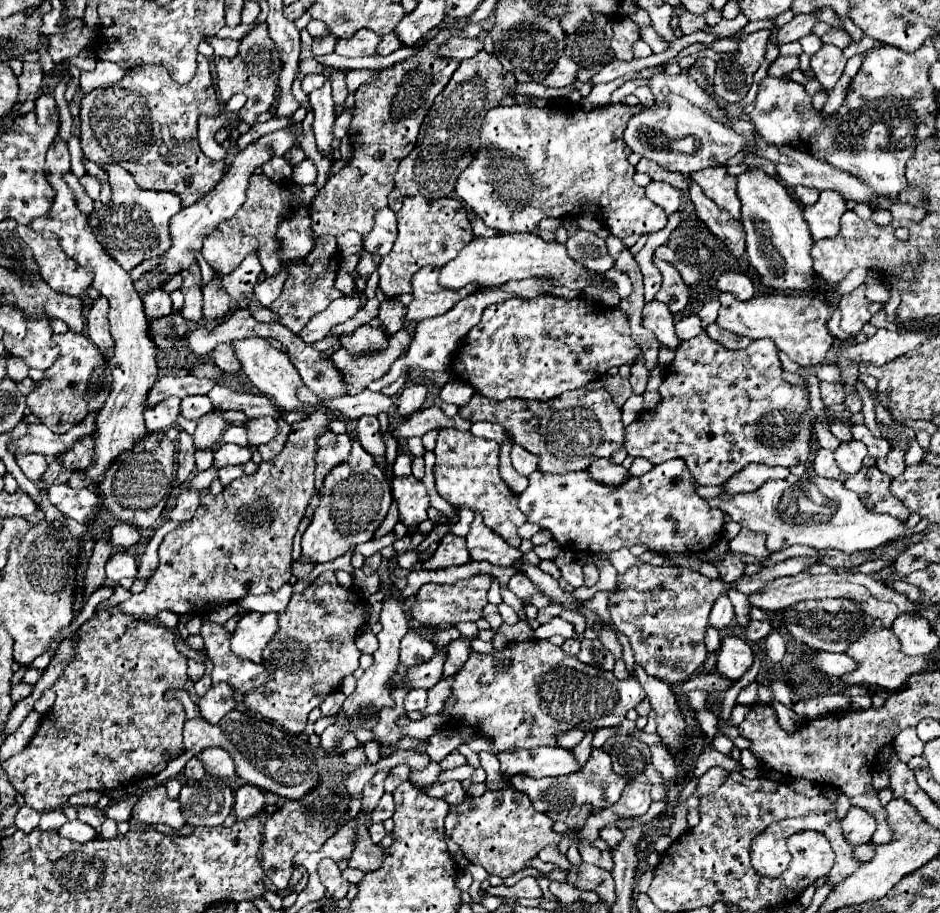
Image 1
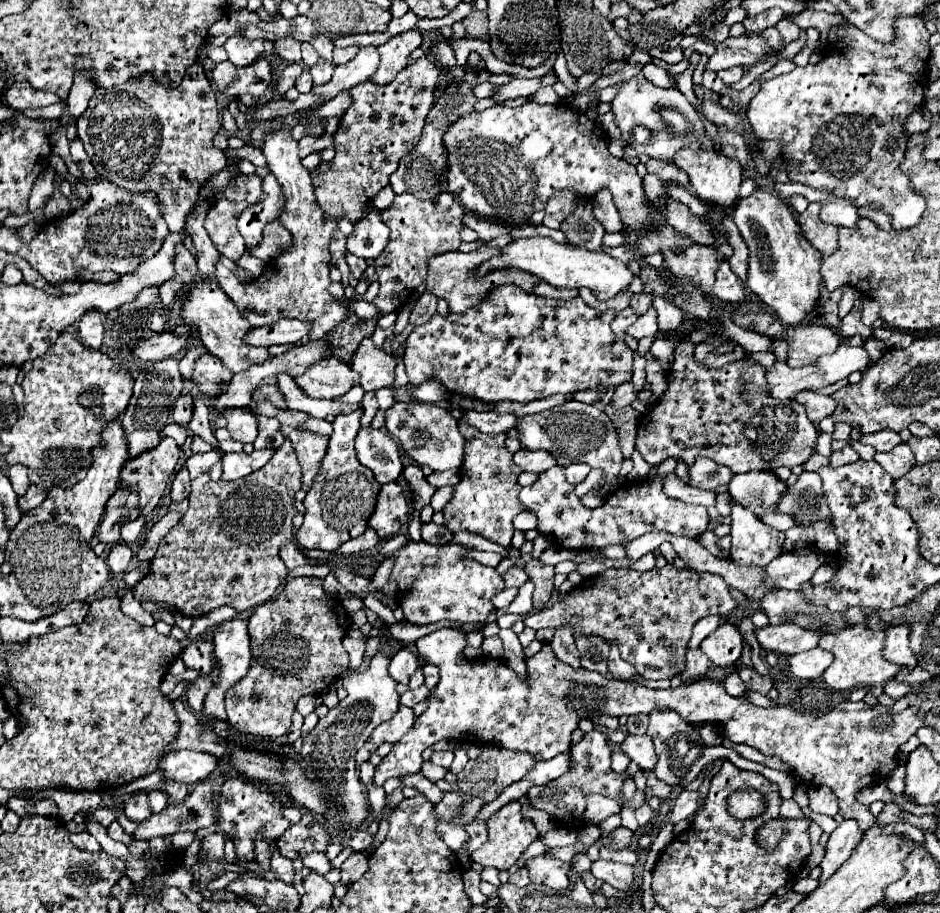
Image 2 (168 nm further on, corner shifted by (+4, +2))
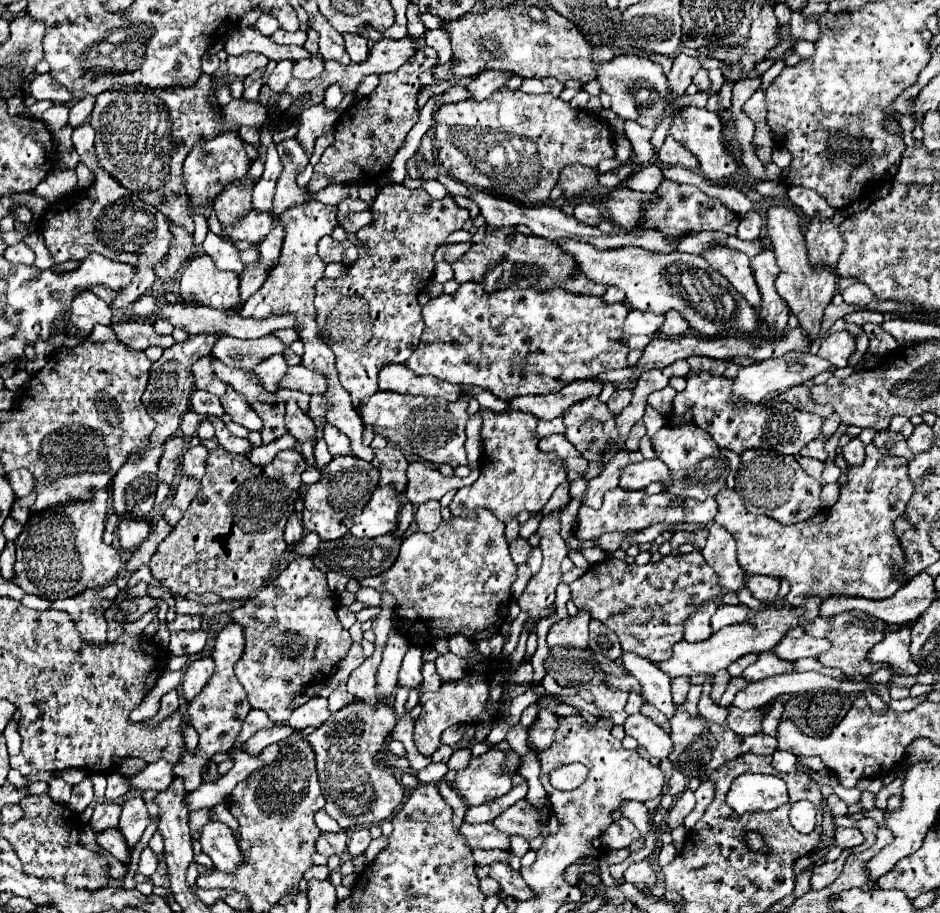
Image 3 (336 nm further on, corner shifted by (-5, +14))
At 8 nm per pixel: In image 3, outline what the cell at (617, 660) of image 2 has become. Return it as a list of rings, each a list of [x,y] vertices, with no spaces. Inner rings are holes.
[[[622,652],[622,664],[642,686],[644,700],[656,706],[670,720],[670,716],[674,716],[676,712],[676,706],[670,696],[670,678],[662,670],[658,670],[656,664],[636,656],[634,652]]]

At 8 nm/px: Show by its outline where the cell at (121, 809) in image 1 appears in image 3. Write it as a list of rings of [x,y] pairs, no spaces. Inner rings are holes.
[[[100,802],[94,806],[94,814],[90,820],[90,828],[94,834],[104,832],[106,828],[118,828],[120,806],[114,802]]]

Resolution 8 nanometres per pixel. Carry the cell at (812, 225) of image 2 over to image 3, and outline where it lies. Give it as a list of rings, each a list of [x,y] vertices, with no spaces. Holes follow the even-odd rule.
[[[812,218],[806,232],[806,248],[812,266],[820,266],[820,264],[832,266],[838,262],[842,254],[844,240],[838,228],[834,228],[832,220]]]

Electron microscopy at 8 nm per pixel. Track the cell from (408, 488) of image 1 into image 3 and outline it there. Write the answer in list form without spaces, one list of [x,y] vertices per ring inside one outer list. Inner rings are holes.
[[[392,486],[376,488],[362,512],[346,520],[346,528],[356,538],[376,538],[390,534],[392,530],[396,530],[400,506],[400,496]]]

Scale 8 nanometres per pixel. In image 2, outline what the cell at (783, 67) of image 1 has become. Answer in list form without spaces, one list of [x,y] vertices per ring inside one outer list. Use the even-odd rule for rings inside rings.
[[[805,30],[801,32],[801,36],[795,40],[795,42],[789,42],[781,52],[779,52],[779,60],[785,60],[785,58],[793,58],[801,48],[803,48],[803,44],[805,44]]]

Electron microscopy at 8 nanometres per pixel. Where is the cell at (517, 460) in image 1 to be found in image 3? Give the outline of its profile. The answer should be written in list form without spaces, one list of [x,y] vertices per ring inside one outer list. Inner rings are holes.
[[[552,434],[540,440],[540,450],[542,452],[556,452],[560,458],[570,458],[570,456],[580,456],[580,452],[566,440],[564,434]]]

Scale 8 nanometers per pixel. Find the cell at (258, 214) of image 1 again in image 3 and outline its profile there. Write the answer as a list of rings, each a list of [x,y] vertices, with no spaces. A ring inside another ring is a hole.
[[[246,180],[232,182],[232,186],[214,200],[214,212],[224,226],[230,226],[252,210],[252,186],[242,186],[240,182]]]

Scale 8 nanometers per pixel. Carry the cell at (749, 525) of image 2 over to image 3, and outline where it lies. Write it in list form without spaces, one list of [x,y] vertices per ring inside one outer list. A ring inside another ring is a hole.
[[[868,444],[864,464],[850,468],[848,482],[850,486],[840,490],[840,500],[832,508],[824,508],[812,518],[790,526],[784,526],[768,516],[750,514],[734,490],[722,488],[716,494],[718,514],[714,522],[724,526],[734,536],[738,548],[738,564],[746,574],[766,574],[790,582],[790,592],[784,598],[788,604],[798,606],[810,594],[846,594],[874,600],[888,598],[900,588],[900,582],[894,580],[894,574],[904,566],[904,552],[894,534],[894,520],[904,512],[906,502],[912,496],[912,484],[908,480],[908,462],[902,458],[882,456],[874,444]]]

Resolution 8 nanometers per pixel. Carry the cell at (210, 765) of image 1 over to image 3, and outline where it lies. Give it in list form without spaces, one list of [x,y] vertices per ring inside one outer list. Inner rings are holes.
[[[156,760],[152,764],[146,764],[146,768],[142,768],[140,772],[136,772],[134,776],[128,776],[128,786],[130,790],[166,790],[172,780],[174,764],[166,762],[166,760]]]

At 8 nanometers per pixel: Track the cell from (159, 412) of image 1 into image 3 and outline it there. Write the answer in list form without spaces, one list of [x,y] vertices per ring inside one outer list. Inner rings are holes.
[[[194,390],[190,394],[190,408],[194,412],[198,412],[200,416],[224,416],[224,408],[218,400],[218,396],[210,394],[210,392],[202,392],[202,390]]]

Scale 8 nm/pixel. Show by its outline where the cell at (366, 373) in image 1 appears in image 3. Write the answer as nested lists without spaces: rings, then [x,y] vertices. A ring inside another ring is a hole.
[[[302,364],[290,366],[286,370],[286,376],[282,378],[282,384],[278,388],[290,388],[290,390],[300,390],[306,394],[324,394],[326,392],[326,376],[318,372],[310,372]]]

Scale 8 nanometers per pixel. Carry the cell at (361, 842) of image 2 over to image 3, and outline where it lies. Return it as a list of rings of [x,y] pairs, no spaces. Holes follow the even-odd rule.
[[[356,828],[354,832],[352,832],[352,838],[350,838],[350,842],[348,842],[348,852],[350,852],[350,856],[356,856],[356,854],[364,854],[366,852],[366,848],[368,848],[368,844],[370,844],[370,832],[366,830],[366,828]]]

